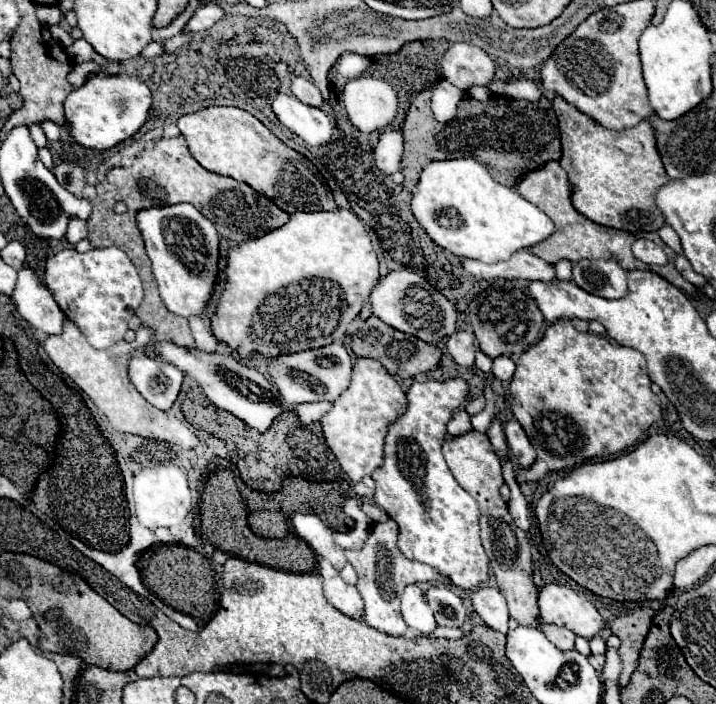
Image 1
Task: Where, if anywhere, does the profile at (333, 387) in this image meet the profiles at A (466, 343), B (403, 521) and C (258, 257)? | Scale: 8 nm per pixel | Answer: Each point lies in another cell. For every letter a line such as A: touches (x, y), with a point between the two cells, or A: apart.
A: apart
B: apart
C: touches (304, 350)

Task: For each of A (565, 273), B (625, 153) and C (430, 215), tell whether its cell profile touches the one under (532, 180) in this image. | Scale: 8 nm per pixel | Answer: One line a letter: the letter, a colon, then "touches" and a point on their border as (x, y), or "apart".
A: touches (564, 259)
B: touches (584, 214)
C: touches (542, 212)

